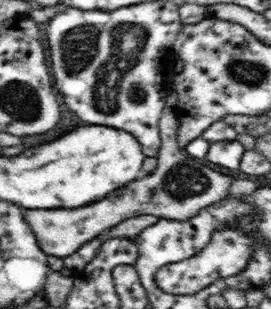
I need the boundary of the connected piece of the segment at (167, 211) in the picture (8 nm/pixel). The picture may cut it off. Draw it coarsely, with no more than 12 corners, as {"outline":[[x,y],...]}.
{"outline":[[165,98],[156,171],[112,200],[25,209],[40,248],[65,258],[116,224],[189,224],[236,178],[184,154]]}

